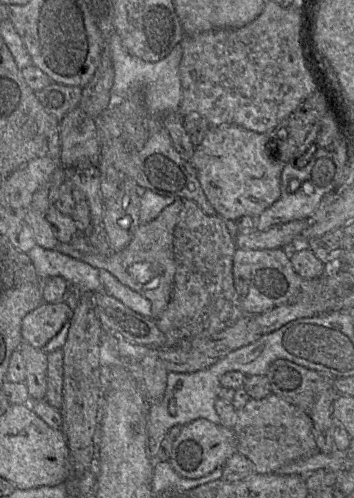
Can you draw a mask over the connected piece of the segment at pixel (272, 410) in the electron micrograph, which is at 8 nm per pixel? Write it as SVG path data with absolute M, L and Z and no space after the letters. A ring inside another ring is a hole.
M272 393L263 399L250 399L239 409L233 431L237 453L255 465L257 474L276 473L284 465L321 453L308 413Z

